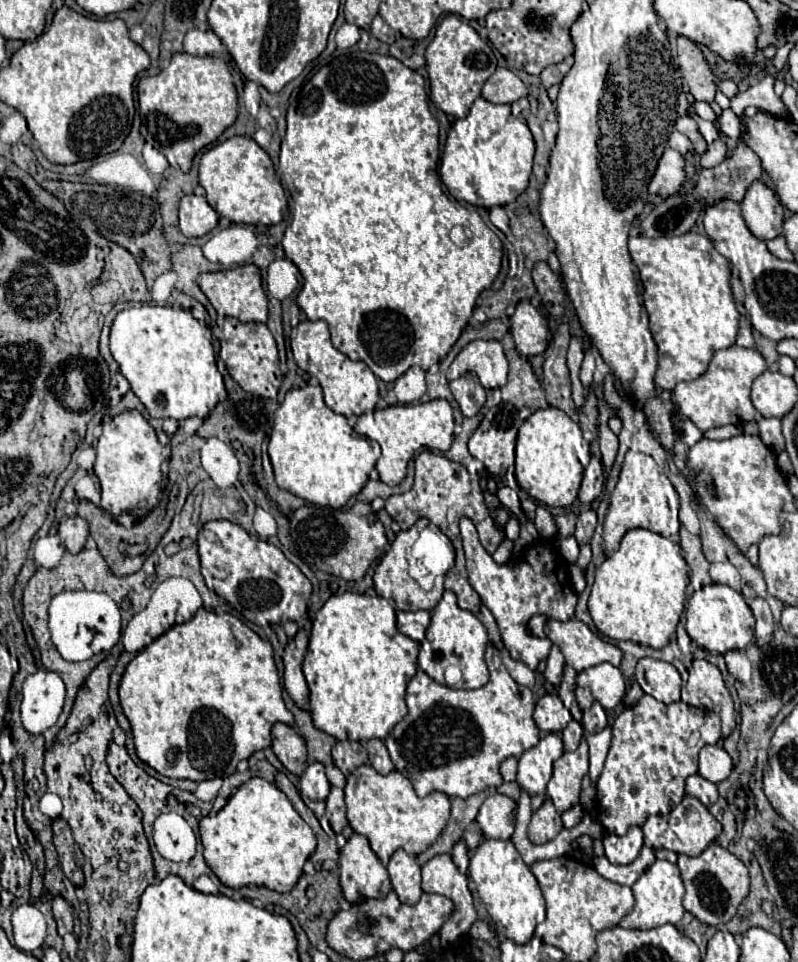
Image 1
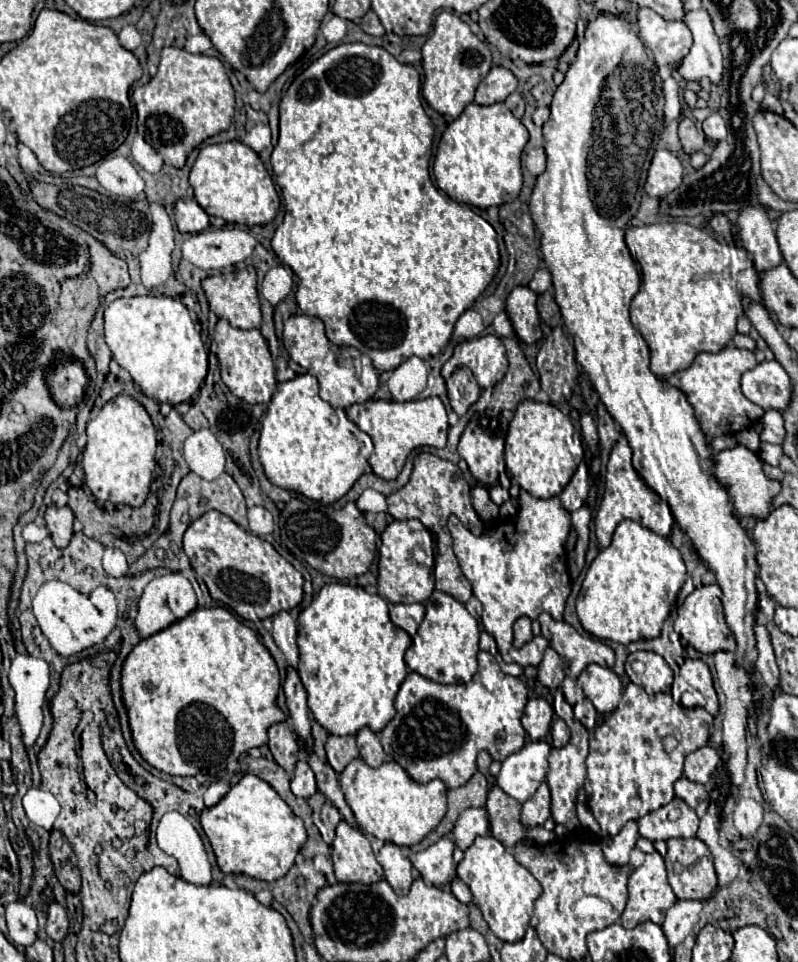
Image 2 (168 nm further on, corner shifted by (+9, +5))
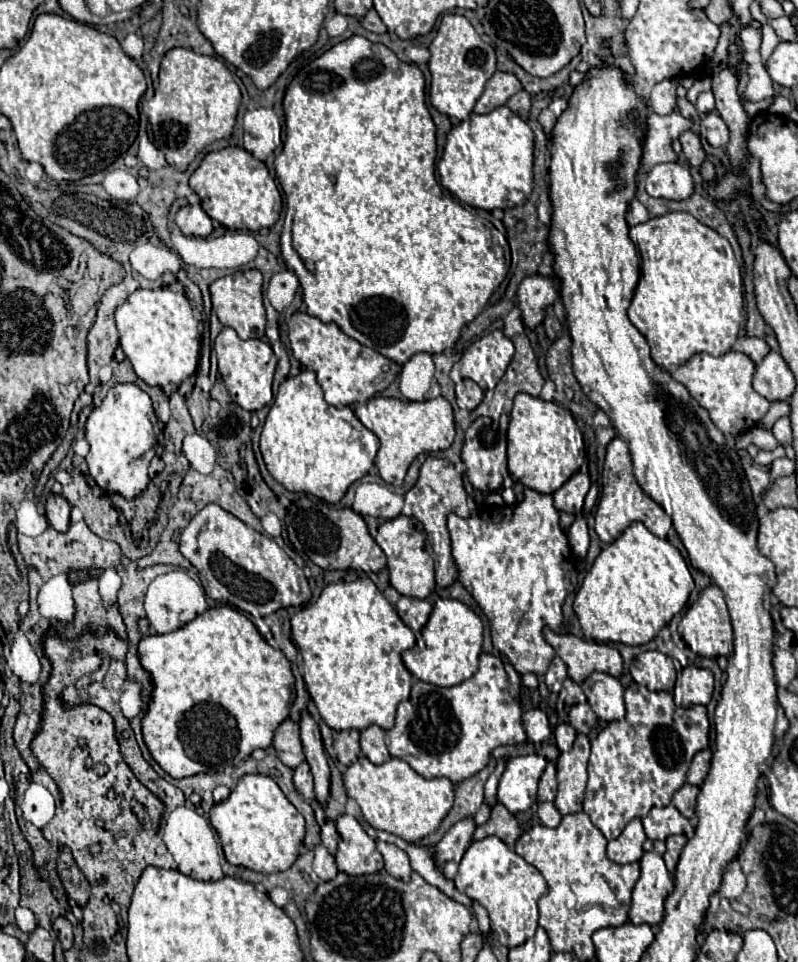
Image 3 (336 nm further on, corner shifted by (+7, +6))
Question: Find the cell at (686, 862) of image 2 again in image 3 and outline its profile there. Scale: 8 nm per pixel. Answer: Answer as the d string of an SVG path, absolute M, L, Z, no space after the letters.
M668 836L668 840L666 840L664 862L666 862L666 868L670 874L674 874L674 870L676 870L676 862L678 862L678 856L680 856L684 844L686 844L686 836Z

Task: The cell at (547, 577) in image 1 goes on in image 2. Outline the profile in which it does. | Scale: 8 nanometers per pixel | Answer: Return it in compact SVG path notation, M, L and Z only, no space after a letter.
M520 491L518 513L506 521L494 521L480 537L472 535L454 515L448 519L448 529L454 539L454 553L460 569L484 607L482 623L496 639L502 659L522 667L538 665L548 641L544 637L534 637L516 649L512 625L522 615L536 619L544 611L556 620L563 619L572 583L566 569L564 549L566 535L570 531L570 513L560 505L560 497L538 499L526 491Z

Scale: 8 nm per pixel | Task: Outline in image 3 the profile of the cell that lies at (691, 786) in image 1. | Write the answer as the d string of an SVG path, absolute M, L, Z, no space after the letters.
M684 784L674 796L672 796L672 804L678 808L678 812L682 812L682 816L686 816L688 820L694 820L694 808L696 808L696 796L698 796L700 788L692 786L692 784Z

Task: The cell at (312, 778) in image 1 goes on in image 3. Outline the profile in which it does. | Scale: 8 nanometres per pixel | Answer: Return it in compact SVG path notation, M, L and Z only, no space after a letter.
M302 762L296 772L294 772L294 786L296 790L306 796L306 798L314 798L314 782L312 782L312 774L310 774L310 766L306 762Z

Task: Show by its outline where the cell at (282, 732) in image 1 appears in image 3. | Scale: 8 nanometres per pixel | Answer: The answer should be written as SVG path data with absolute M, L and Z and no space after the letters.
M288 718L278 726L274 734L274 748L276 748L276 756L280 758L280 762L288 768L296 768L298 764L304 762L304 750L302 750L296 722Z

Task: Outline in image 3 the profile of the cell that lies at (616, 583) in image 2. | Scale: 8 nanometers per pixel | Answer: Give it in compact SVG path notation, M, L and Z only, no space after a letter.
M632 522L622 532L622 536L608 544L594 560L580 590L576 592L574 612L580 620L582 634L586 638L592 638L596 642L620 642L630 646L642 646L648 644L660 632L660 628L666 626L686 606L692 588L694 580L678 548L674 548L668 540L654 536L642 522Z

